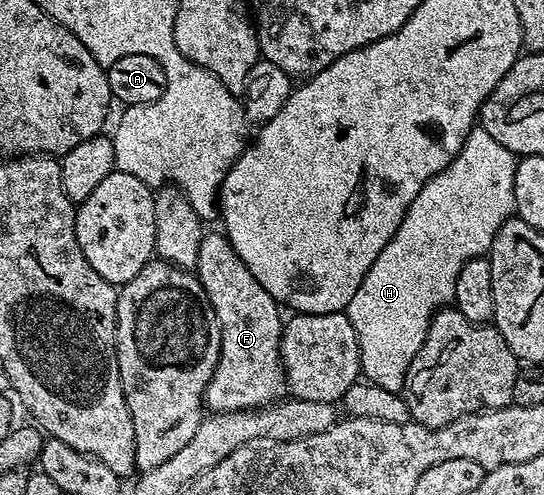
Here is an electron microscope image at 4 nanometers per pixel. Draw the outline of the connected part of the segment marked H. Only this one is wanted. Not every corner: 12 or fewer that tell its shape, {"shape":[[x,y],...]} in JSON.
{"shape":[[475,127],[347,310],[393,393],[459,273],[514,216],[517,154]]}

